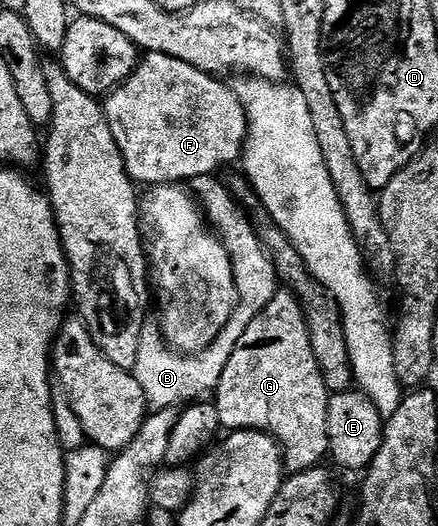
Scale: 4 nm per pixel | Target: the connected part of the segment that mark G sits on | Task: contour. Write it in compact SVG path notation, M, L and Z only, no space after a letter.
M278 292L237 344L213 391L213 401L220 427L228 431L261 430L271 435L283 450L286 469L291 474L300 474L309 468L307 445L311 442L311 414L324 413L328 394L317 356L313 356L303 306L294 294Z

